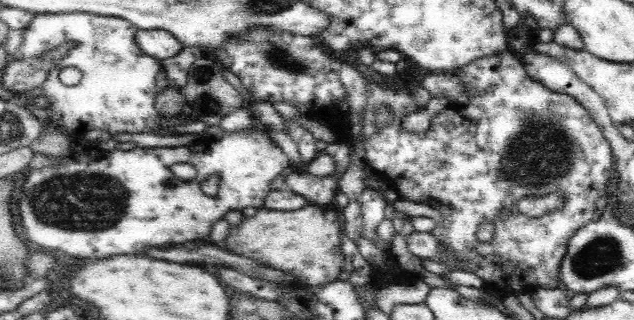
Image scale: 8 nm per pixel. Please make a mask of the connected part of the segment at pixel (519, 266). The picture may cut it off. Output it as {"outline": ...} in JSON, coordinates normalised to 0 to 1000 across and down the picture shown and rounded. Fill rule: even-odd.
{"outline":[[[803,156],[781,175],[765,175],[743,194],[721,234],[740,266],[738,328],[707,331],[680,375],[680,400],[664,419],[636,413],[629,378],[640,350],[662,350],[650,313],[650,272],[645,259],[595,266],[579,256],[579,338],[573,378],[584,381],[577,406],[579,513],[598,544],[615,588],[631,603],[632,622],[680,644],[696,659],[702,694],[691,700],[681,728],[688,750],[715,778],[721,809],[738,825],[738,850],[759,866],[768,909],[792,925],[808,906],[841,906],[844,897],[883,900],[879,844],[897,750],[927,700],[943,656],[942,638],[957,597],[961,550],[967,531],[965,475],[948,403],[901,297],[860,278],[852,256],[834,244],[822,191]],[[606,331],[615,350],[615,378],[598,397],[591,391],[591,350]],[[888,597],[894,641],[880,663],[855,681],[831,681],[815,659],[815,628],[823,613],[855,609]],[[800,647],[806,678],[789,691],[784,663]],[[759,700],[776,700],[779,747],[756,756],[752,728]]]}

